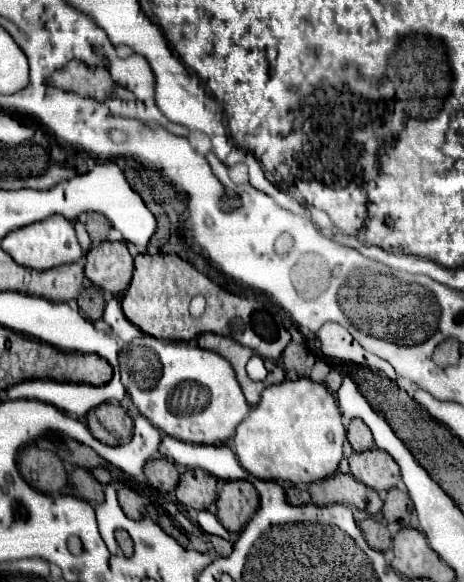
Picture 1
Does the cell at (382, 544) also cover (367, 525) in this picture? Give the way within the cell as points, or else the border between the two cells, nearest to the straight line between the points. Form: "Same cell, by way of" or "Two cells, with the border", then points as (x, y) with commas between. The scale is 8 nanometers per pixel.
Same cell, by way of (378, 542)

